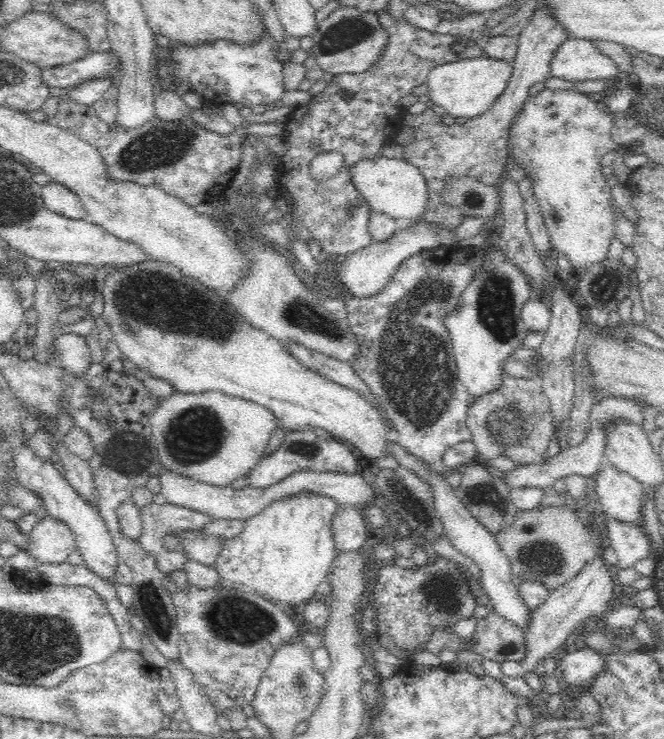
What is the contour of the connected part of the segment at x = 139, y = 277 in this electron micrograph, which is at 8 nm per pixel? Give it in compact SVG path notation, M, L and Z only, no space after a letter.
M145 260L137 265L118 268L98 288L104 297L102 316L114 334L121 357L136 364L141 374L166 380L174 392L180 394L218 391L234 398L257 402L270 410L278 425L288 433L307 429L324 430L328 436L356 446L364 457L378 460L389 455L389 442L393 435L384 423L382 414L361 394L302 366L278 340L246 323L222 295L183 276L173 265Z

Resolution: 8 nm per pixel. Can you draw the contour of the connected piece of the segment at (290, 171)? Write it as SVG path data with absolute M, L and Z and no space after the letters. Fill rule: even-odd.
M385 10L378 12L378 21L388 31L388 44L380 60L370 70L335 75L322 93L291 110L284 124L286 152L276 166L280 196L292 201L295 214L310 231L311 238L333 259L354 254L371 243L368 218L372 210L352 184L349 168L368 158L380 158L380 150L386 144L386 126L397 116L400 98L410 95L418 86L427 85L430 70L435 66L485 54L483 44L472 40L464 40L464 51L455 54L450 49L456 41L453 36L419 29L404 18L394 19ZM314 140L318 142L315 149L310 145ZM330 151L344 155L344 168L334 178L316 182L310 176L309 164L315 155Z

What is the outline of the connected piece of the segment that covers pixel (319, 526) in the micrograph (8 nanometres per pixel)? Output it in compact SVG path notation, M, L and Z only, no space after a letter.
M314 491L273 500L260 514L245 521L244 529L238 536L224 542L214 565L222 582L256 592L278 607L288 608L290 611L302 602L308 602L316 596L318 585L326 581L326 574L330 572L336 559L337 548L330 520L341 507L332 497L328 498Z

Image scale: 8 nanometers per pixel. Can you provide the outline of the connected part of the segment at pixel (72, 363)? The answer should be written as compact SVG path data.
M58 332L54 338L54 350L60 366L72 376L82 376L94 363L84 337Z

